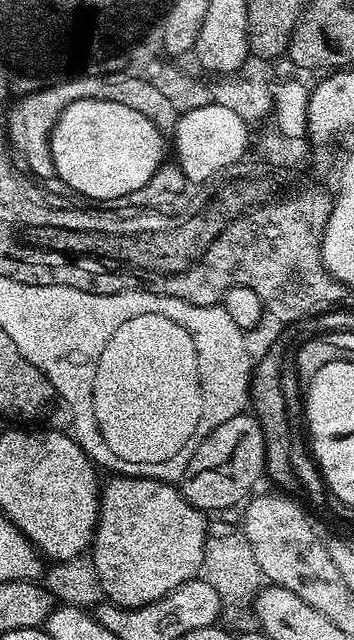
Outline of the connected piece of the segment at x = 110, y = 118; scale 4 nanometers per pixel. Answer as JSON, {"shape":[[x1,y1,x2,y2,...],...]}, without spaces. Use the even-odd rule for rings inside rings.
{"shape":[[93,98,71,102,52,129,52,159,56,178,88,198,97,198,100,202,108,202,111,198,112,201,118,200,142,188,150,180,150,176,154,176,154,172,161,169,164,138,165,135,149,118,142,112,134,112,134,108,126,108,126,104]]}

